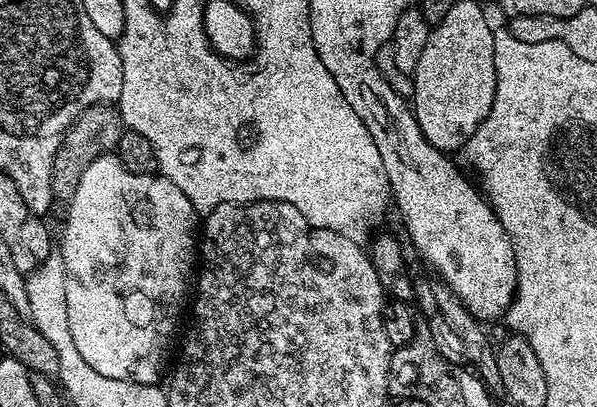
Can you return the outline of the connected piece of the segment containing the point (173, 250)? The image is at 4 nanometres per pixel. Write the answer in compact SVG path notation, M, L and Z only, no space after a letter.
M107 153L98 155L88 169L84 169L84 177L80 177L80 185L76 185L76 193L70 200L66 211L66 228L62 231L62 248L60 254L66 270L66 320L68 321L68 333L72 333L72 345L80 349L80 357L96 369L96 373L104 373L104 377L112 377L129 383L157 384L162 375L162 354L182 319L182 310L187 310L188 295L186 299L186 282L191 282L196 271L196 235L194 230L199 230L200 215L194 210L192 201L172 185L165 175L161 173L141 175L138 172L130 172L122 164L117 154Z

